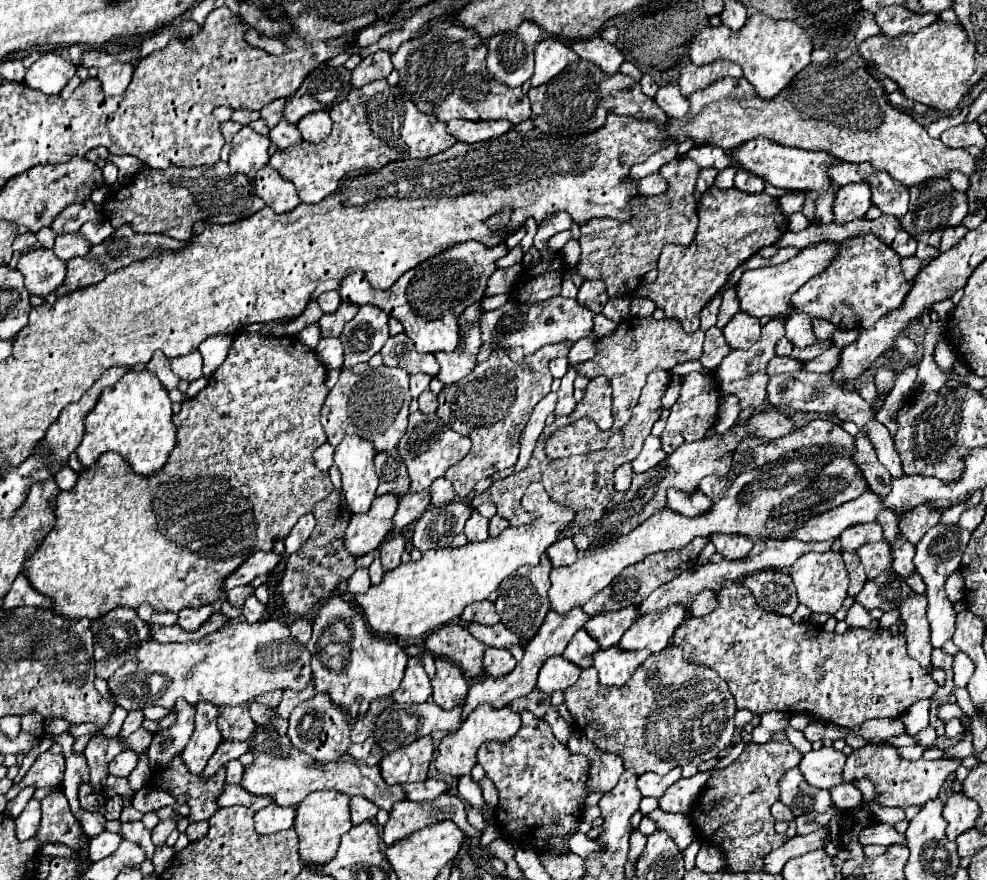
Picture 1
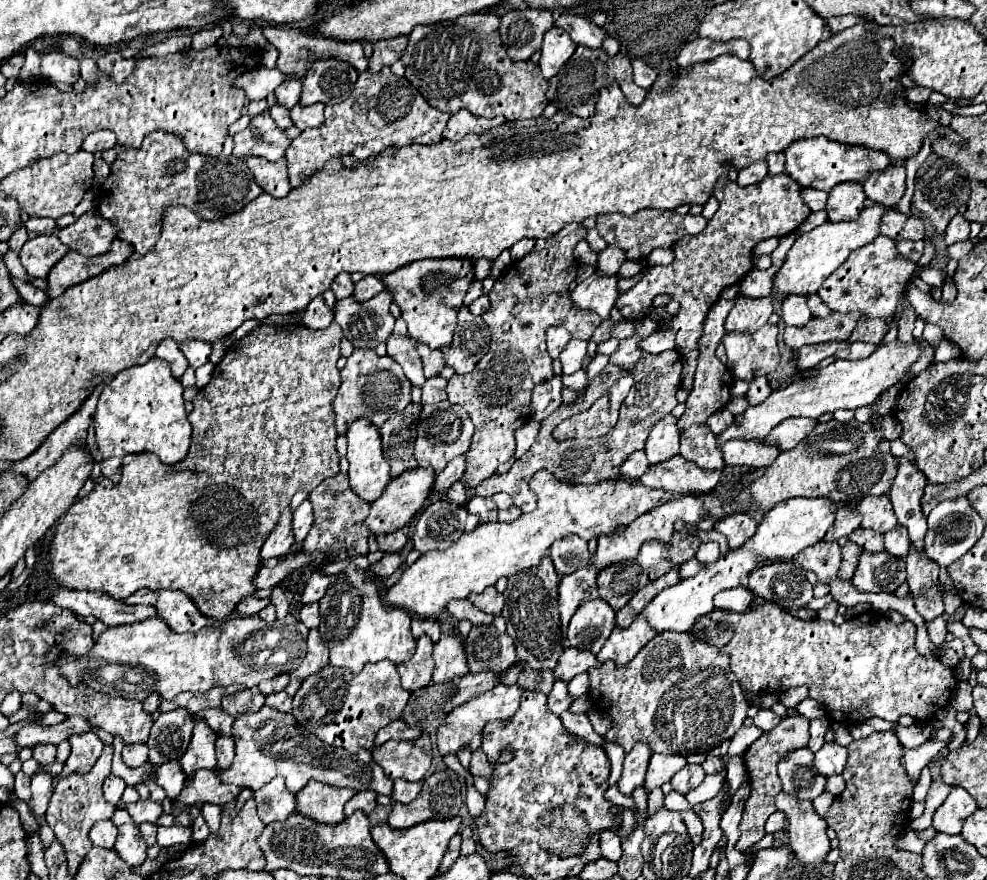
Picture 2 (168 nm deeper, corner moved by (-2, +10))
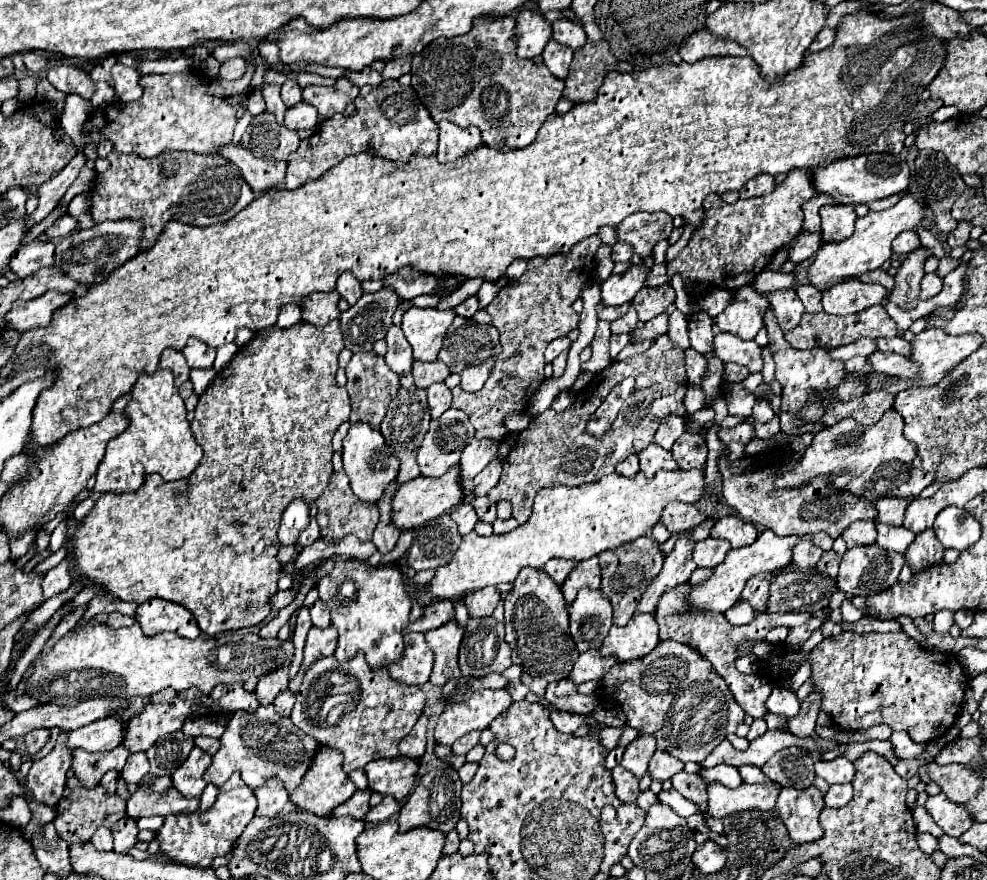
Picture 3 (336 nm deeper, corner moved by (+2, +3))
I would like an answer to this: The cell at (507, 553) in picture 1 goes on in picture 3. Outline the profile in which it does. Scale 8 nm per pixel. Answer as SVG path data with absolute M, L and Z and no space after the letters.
M676 470L656 472L654 478L646 478L638 472L632 478L616 472L604 476L598 482L582 486L556 486L542 488L534 500L534 512L530 520L512 532L478 536L470 532L462 538L452 562L436 570L428 590L440 598L464 598L468 592L484 586L498 586L502 582L514 582L522 568L542 568L552 558L588 560L604 550L614 550L620 544L632 542L638 536L646 536L660 520L660 512L666 504L680 500L696 504L706 494L704 470Z

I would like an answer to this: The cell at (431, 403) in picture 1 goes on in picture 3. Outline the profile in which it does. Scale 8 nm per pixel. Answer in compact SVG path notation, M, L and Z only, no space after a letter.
M436 382L426 392L428 392L428 406L430 406L430 412L432 412L432 418L442 416L452 404L450 388L444 382Z

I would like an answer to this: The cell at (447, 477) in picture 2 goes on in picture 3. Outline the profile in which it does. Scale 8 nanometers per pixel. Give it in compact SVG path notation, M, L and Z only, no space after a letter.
M482 438L482 440L472 440L460 458L460 468L462 468L462 482L472 480L478 472L482 472L494 458L498 452L500 442L492 440L492 438Z

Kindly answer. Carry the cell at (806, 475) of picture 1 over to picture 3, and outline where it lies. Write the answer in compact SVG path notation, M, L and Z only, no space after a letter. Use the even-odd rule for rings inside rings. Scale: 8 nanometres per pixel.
M892 408L882 416L878 424L868 428L846 418L816 434L798 466L792 472L780 476L780 480L776 480L776 486L800 486L808 478L832 474L834 486L840 486L868 502L874 502L880 496L916 498L926 486L934 482L934 474L912 466L916 458L916 444L906 440L902 430L904 418ZM846 470L850 472L844 474Z

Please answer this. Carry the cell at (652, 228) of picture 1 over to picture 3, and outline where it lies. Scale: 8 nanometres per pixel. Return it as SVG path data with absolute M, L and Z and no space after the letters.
M636 212L616 226L618 242L632 244L640 258L648 256L654 244L668 238L672 230L672 218L664 212Z

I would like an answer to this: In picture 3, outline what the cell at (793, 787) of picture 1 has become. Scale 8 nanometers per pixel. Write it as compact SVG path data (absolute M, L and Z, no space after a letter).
M804 748L778 750L760 770L780 786L808 788L814 780L814 760Z

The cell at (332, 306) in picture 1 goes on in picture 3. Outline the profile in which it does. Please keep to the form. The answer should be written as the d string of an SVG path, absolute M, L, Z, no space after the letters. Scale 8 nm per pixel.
M344 272L344 276L340 276L336 290L340 292L342 298L348 300L350 306L354 306L358 302L358 298L364 294L362 292L362 282L352 274L352 272Z

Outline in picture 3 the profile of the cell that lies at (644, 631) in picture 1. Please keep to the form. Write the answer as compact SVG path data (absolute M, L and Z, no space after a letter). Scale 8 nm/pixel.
M764 530L754 544L750 546L742 546L742 548L734 548L728 552L728 556L724 558L722 564L718 564L714 568L714 576L698 586L694 586L694 592L690 592L688 602L692 606L692 610L716 610L716 612L726 612L738 598L740 592L744 588L744 584L748 582L750 576L760 574L760 572L770 572L776 568L784 568L792 562L792 544L796 544L796 538L812 538L816 546L820 546L822 550L830 550L834 544L834 538L830 538L830 534L820 532L814 536L786 536L780 538L770 530Z

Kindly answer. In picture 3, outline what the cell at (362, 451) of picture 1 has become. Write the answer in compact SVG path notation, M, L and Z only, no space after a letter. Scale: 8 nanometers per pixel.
M360 422L352 424L350 432L344 438L342 462L344 462L344 470L350 478L352 490L360 500L378 502L382 498L384 490L388 488L388 484L398 476L400 460L392 452L394 450L386 444L386 440L378 428L372 428L368 424L360 424Z

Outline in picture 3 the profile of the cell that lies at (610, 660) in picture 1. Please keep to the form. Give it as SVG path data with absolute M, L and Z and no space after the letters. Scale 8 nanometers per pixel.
M634 614L626 626L612 626L600 646L602 656L616 656L620 662L644 658L650 654L658 638L658 624L654 614Z

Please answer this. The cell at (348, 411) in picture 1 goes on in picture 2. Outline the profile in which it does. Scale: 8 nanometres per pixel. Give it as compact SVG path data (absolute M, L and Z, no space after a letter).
M354 349L354 353L348 357L348 363L340 371L340 379L342 383L332 401L338 435L344 435L352 421L360 417L366 417L376 427L382 427L394 413L402 413L412 403L412 383L404 375L402 367L388 355L378 357L370 349Z

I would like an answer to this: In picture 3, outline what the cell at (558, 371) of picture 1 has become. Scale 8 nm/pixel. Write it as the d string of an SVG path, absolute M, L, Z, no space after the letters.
M564 336L564 338L556 338L556 340L552 340L550 344L548 344L548 348L546 348L546 362L552 362L560 352L564 352L564 350L568 350L570 348L570 340Z

